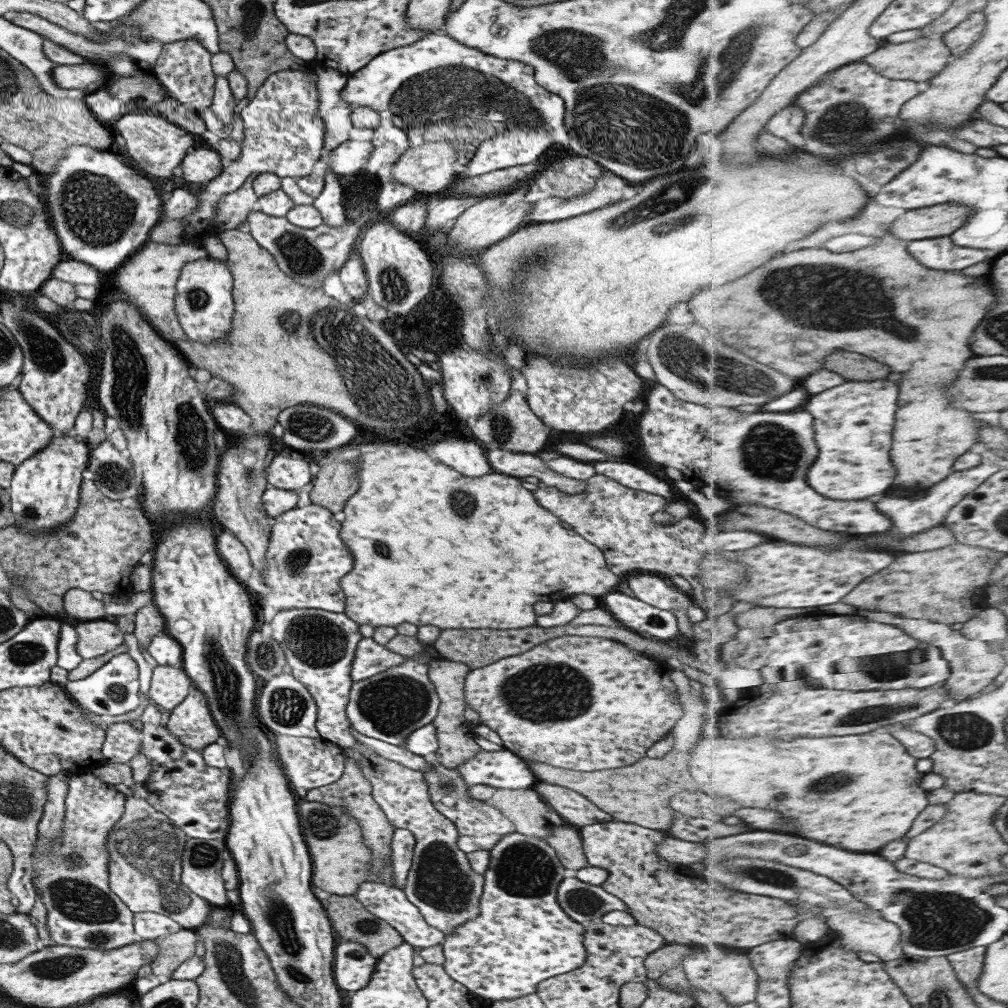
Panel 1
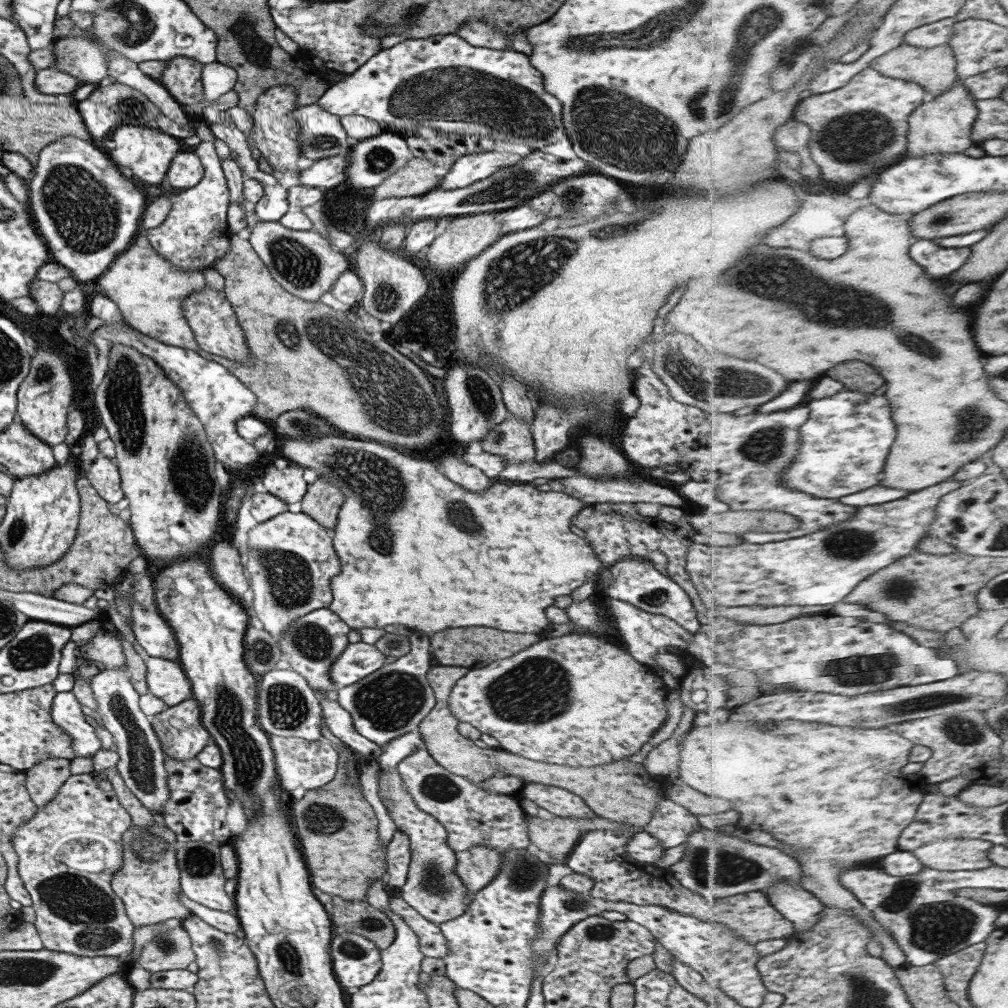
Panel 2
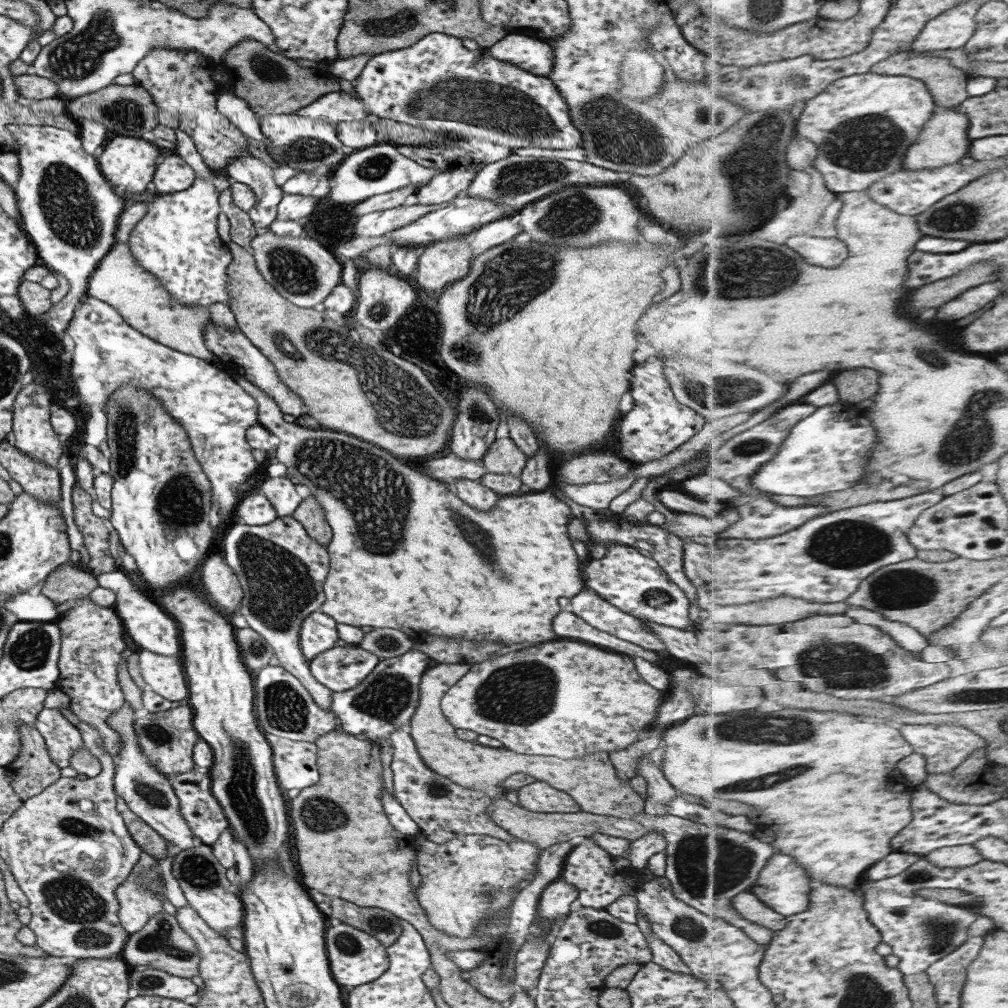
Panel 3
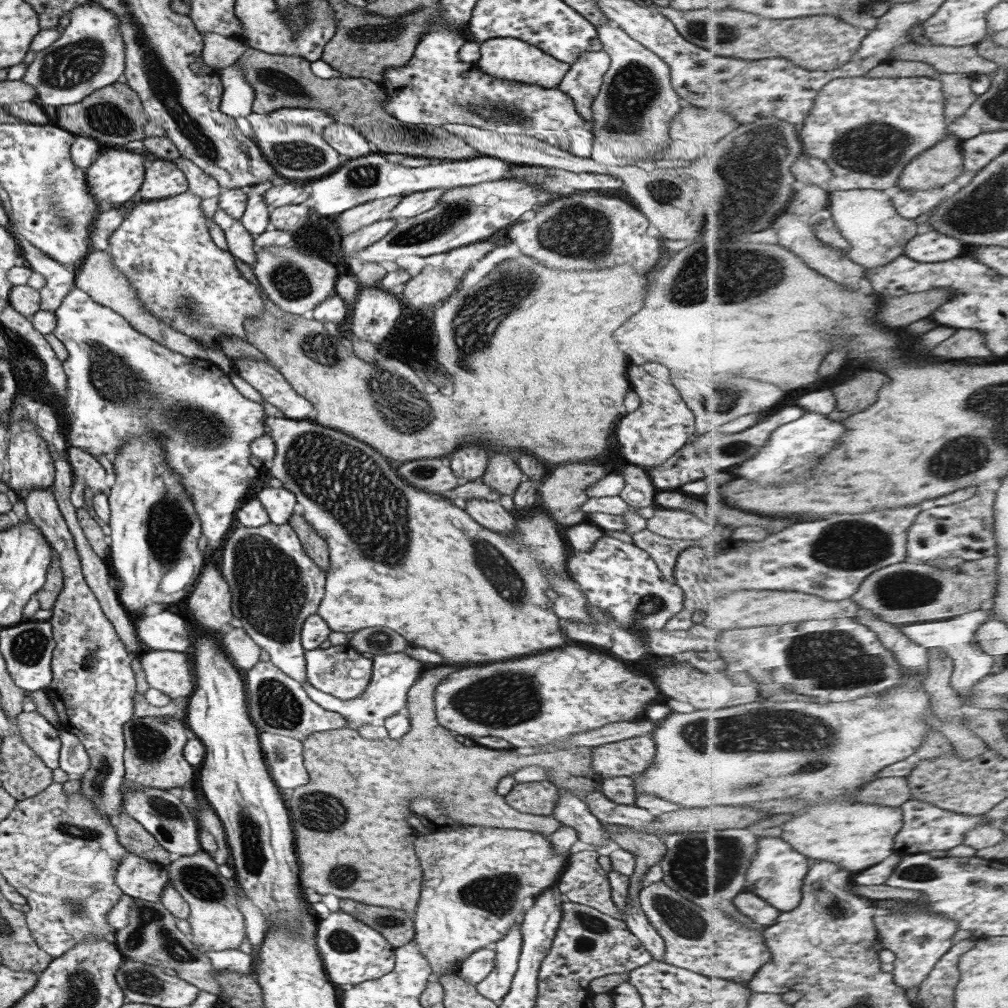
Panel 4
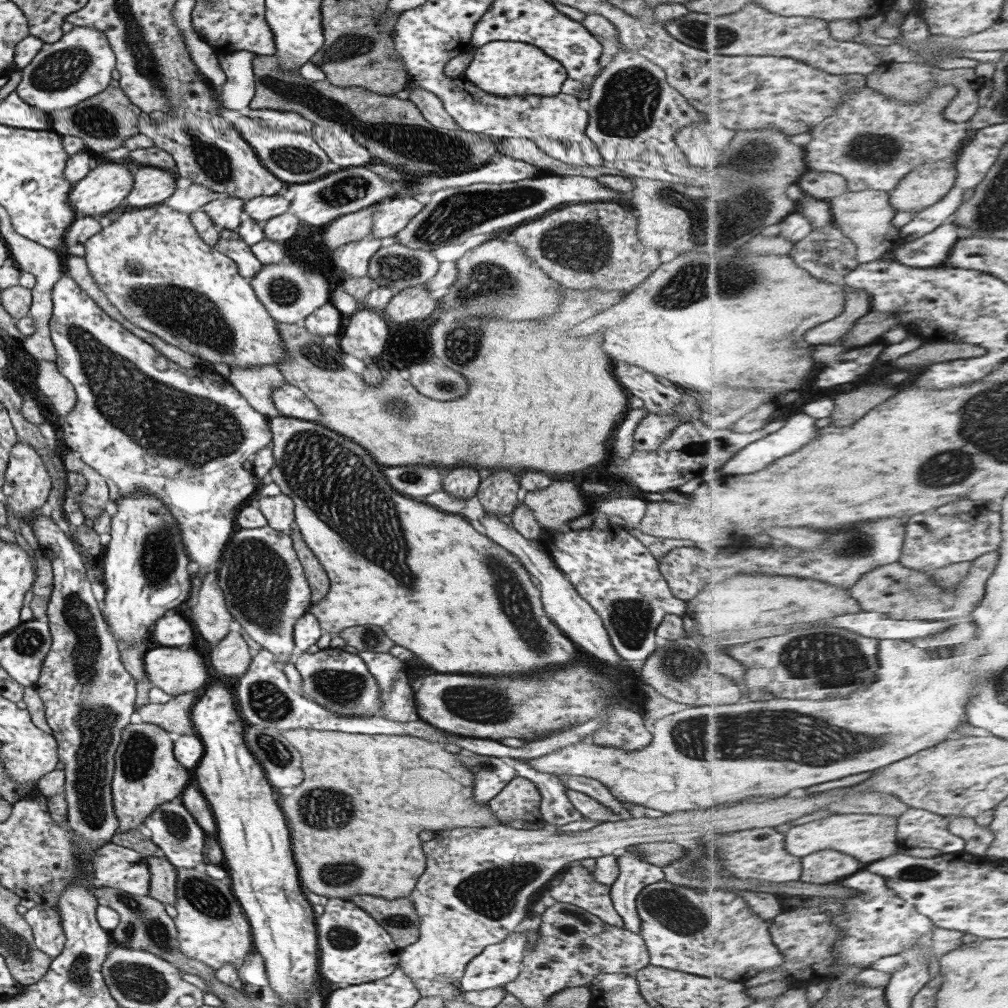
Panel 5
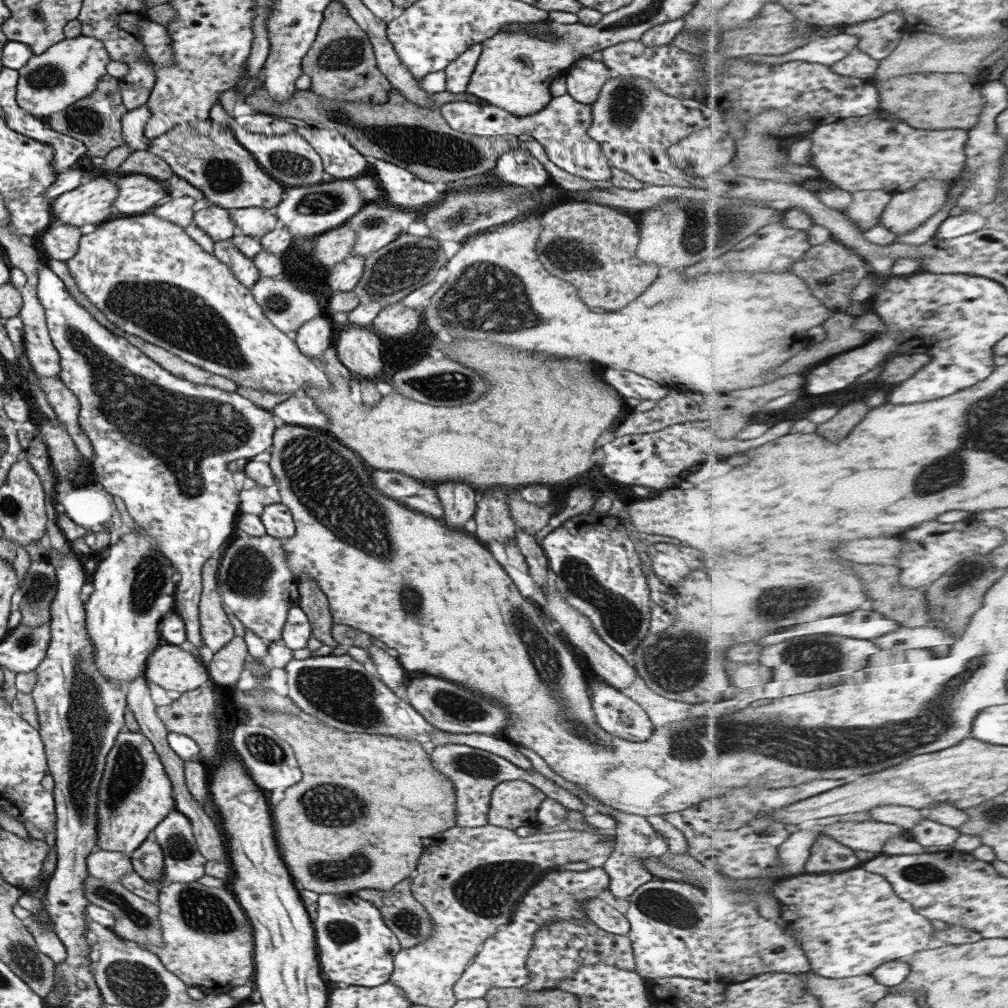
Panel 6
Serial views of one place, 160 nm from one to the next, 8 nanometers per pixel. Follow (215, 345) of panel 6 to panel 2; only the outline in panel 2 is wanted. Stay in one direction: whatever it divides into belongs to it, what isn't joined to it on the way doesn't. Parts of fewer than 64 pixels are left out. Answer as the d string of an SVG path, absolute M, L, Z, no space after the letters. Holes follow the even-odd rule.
M197 116L194 127L195 135L199 137L200 142L195 145L193 153L203 166L203 177L197 185L177 192L172 197L172 207L165 220L155 226L155 229L151 228L142 234L147 238L151 250L166 258L174 267L202 272L205 267L214 268L214 262L229 248L228 240L231 233L226 222L229 194L221 164L215 153L214 136L208 123L201 116Z

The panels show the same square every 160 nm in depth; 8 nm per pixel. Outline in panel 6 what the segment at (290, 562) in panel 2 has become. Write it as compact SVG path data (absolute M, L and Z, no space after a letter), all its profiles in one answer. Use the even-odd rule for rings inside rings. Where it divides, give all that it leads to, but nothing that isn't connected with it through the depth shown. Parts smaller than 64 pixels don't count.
M267 534L247 535L247 538L238 535L218 557L216 585L221 593L222 606L227 606L246 630L267 644L279 640L287 611L298 606L299 598L297 578L288 569L281 539Z

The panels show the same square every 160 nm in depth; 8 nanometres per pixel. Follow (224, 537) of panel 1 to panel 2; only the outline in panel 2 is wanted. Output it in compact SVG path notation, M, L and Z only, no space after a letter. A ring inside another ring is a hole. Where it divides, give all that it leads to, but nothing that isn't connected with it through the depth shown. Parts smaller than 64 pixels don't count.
M229 540L217 542L211 548L209 560L211 578L220 583L229 596L237 600L243 592L247 592L248 585L242 560Z

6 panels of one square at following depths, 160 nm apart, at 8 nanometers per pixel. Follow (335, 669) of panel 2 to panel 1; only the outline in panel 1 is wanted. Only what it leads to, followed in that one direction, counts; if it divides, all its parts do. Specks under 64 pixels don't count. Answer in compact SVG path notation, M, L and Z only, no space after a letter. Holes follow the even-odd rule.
M361 638L353 653L349 678L352 683L363 681L391 667L399 666L407 659L390 652L383 645L375 644L371 638Z

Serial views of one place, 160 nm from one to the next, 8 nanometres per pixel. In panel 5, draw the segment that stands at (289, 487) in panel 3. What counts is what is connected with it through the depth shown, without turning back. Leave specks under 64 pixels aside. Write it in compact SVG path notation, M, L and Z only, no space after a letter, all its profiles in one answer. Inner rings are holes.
M283 493L275 496L259 496L254 503L265 517L267 525L273 530L289 534L291 522L294 520L294 504L289 496Z

